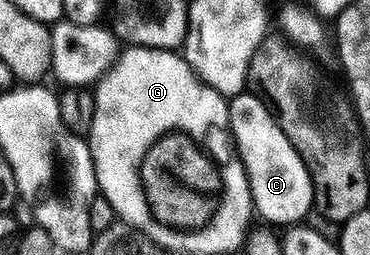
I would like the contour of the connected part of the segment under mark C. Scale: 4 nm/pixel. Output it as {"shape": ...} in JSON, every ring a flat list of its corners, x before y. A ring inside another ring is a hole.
{"shape":[[243,91,237,93,228,101,230,107,230,135,234,138,234,147,238,151,238,158,242,161,244,171,248,175,250,184,250,194,254,200,254,212,260,218,263,217,271,226,293,227,299,223,305,222,309,213,314,209,314,184,310,178,308,167,304,167,304,159,288,143,288,135,280,131,274,116,270,114,269,107,259,99,255,93]]}

